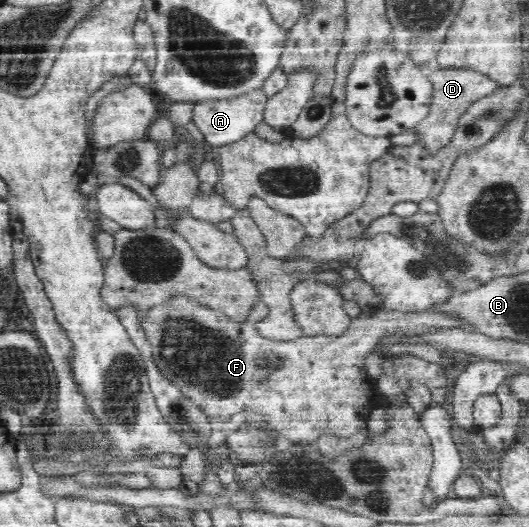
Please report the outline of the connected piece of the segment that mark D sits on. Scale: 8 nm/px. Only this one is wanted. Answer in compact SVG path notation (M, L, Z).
M432 66L429 68L428 76L428 81L432 85L431 112L412 129L417 130L417 134L419 134L419 139L415 141L416 145L421 145L426 155L435 155L439 149L442 149L453 139L459 120L463 117L463 113L475 103L475 100L491 95L493 91L501 88L502 85L478 71L463 68L438 68Z

